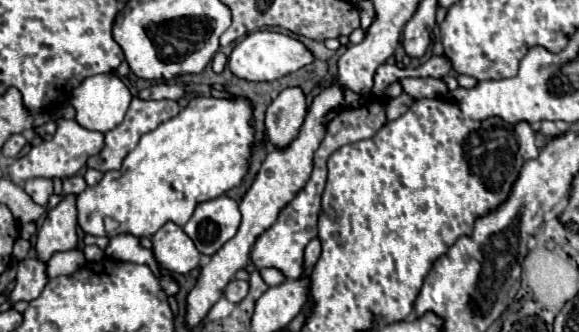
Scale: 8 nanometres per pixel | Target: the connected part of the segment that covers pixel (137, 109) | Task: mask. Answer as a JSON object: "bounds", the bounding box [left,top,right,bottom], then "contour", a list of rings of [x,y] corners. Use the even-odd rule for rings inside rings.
{"bounds":[87,98,179,174],"contour":[[[133,98],[131,106],[129,106],[129,110],[125,114],[125,120],[117,128],[105,132],[105,146],[103,146],[103,150],[99,154],[95,154],[95,156],[91,156],[87,160],[87,168],[95,168],[95,170],[99,170],[103,174],[109,172],[109,170],[121,168],[123,158],[137,146],[141,136],[151,132],[153,128],[157,128],[161,122],[177,116],[177,112],[179,112],[179,104],[175,100],[139,100],[139,98]]]}

